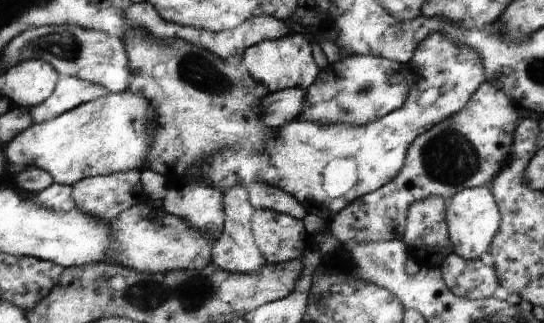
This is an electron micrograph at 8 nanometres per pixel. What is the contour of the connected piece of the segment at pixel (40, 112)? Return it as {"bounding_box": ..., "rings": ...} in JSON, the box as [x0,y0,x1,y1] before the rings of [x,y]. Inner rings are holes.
{"bounding_box":[30,76,112,123],"rings":[[[62,76],[52,97],[30,111],[36,122],[44,123],[106,95],[112,95],[112,91],[108,91],[103,85],[80,77]]]}

